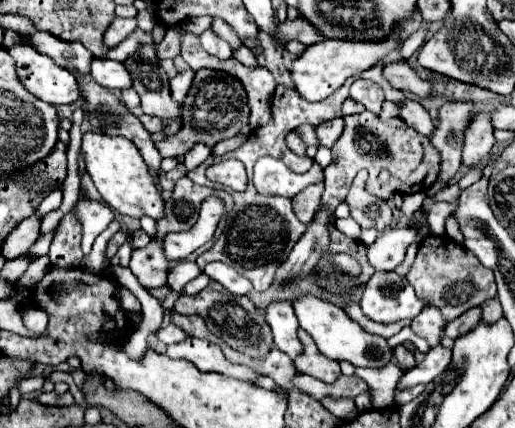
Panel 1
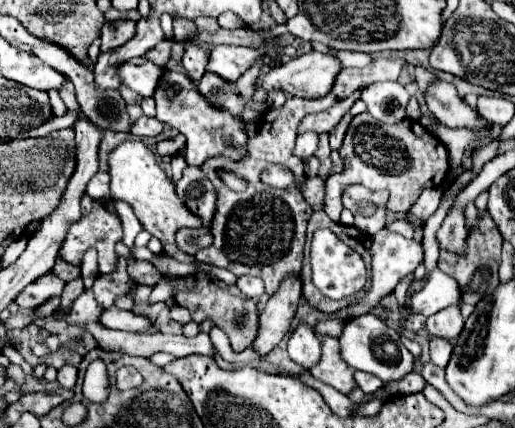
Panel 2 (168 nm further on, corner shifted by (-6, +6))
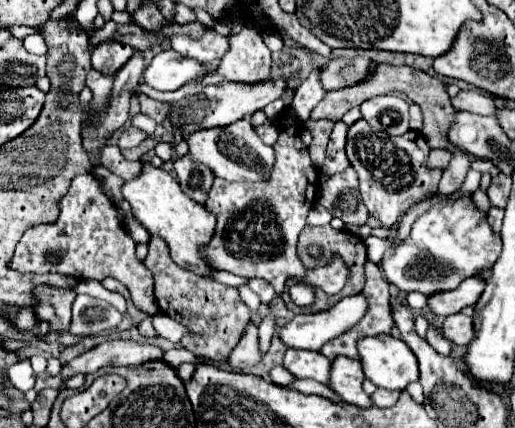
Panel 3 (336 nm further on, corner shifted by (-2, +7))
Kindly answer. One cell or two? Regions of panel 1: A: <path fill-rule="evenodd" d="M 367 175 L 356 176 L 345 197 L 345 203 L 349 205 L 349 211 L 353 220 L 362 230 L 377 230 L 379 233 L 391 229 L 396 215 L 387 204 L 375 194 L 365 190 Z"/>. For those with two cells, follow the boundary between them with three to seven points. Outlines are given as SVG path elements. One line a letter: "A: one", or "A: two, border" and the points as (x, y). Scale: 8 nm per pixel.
A: one

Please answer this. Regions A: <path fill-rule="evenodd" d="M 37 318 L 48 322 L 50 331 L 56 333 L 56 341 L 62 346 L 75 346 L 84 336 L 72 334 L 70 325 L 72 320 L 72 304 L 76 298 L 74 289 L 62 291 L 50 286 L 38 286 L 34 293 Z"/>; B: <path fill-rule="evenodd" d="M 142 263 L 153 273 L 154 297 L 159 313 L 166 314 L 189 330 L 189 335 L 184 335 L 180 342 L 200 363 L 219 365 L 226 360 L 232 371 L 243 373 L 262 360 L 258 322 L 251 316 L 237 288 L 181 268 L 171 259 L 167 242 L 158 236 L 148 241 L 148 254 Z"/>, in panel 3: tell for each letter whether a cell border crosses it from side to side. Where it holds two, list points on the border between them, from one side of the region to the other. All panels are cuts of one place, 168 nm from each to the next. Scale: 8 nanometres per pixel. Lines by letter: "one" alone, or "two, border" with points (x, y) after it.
A: one
B: two, border (253, 320), (245, 327), (240, 339), (228, 353), (226, 359)

